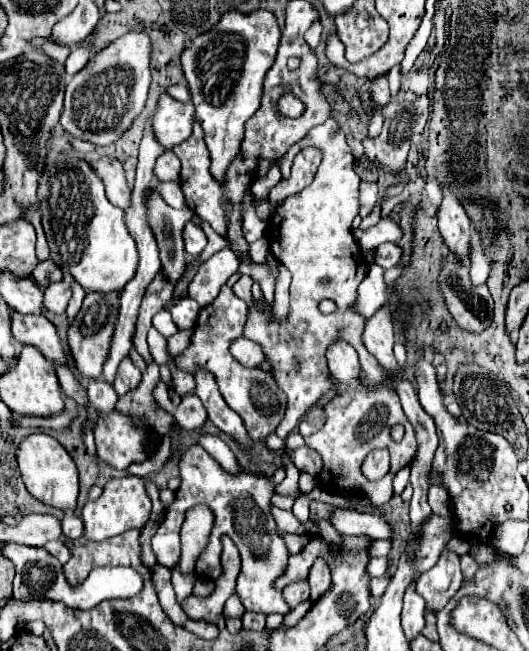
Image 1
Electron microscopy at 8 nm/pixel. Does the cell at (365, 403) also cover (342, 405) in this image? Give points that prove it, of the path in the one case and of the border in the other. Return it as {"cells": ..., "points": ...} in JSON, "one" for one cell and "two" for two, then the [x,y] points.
{"cells":"one","points":[[352,396]]}

